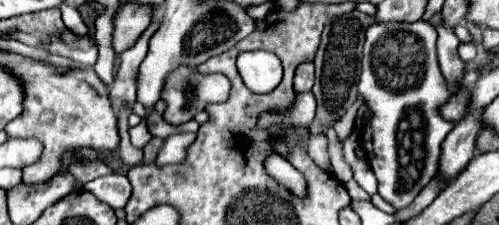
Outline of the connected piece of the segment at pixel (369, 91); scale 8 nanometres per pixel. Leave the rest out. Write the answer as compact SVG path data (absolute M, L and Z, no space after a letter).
M416 21L416 23L388 23L378 25L372 23L366 33L364 43L364 59L362 59L362 73L358 81L358 93L364 101L372 107L374 117L362 129L362 149L366 151L370 167L374 167L374 175L378 179L378 195L388 201L392 207L402 209L412 203L412 199L432 181L436 175L436 159L440 155L442 139L452 131L454 123L444 121L438 115L438 107L448 99L450 91L446 81L440 73L436 61L436 31L430 23Z

